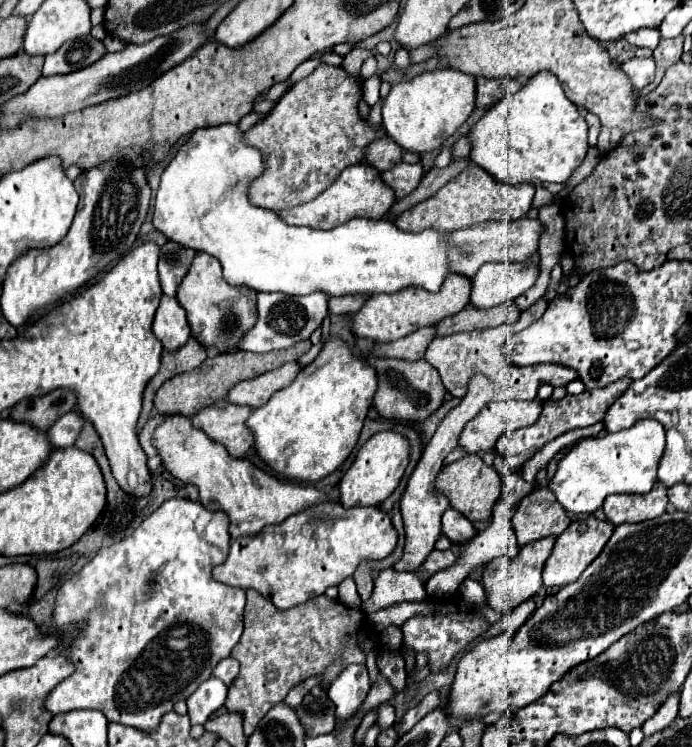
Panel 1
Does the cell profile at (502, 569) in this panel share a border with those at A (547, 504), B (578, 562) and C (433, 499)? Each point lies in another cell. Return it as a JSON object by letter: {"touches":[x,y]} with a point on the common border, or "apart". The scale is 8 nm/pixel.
{"A":{"touches":[538,540]},"B":{"touches":[545,563]},"C":"apart"}

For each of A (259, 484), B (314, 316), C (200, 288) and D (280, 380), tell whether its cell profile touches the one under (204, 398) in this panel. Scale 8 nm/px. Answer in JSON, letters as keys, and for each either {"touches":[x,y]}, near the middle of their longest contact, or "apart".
{"A":{"touches":[178,414]},"B":{"touches":[274,350]},"C":{"touches":[226,352]},"D":{"touches":[259,374]}}

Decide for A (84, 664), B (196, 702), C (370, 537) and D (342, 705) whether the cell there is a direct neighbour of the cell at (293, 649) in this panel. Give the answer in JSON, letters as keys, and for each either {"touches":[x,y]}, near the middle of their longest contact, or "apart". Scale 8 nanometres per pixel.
{"A":{"touches":[242,622]},"B":{"touches":[226,695]},"C":{"touches":[275,605]},"D":{"touches":[354,662]}}

